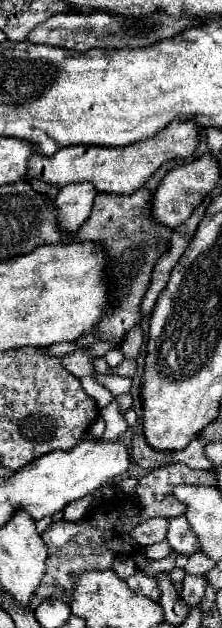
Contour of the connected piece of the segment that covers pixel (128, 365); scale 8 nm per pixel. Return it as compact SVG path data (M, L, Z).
M125 359L119 367L111 369L111 375L119 375L119 377L131 377L131 373L135 373L137 369L137 361L135 359Z

